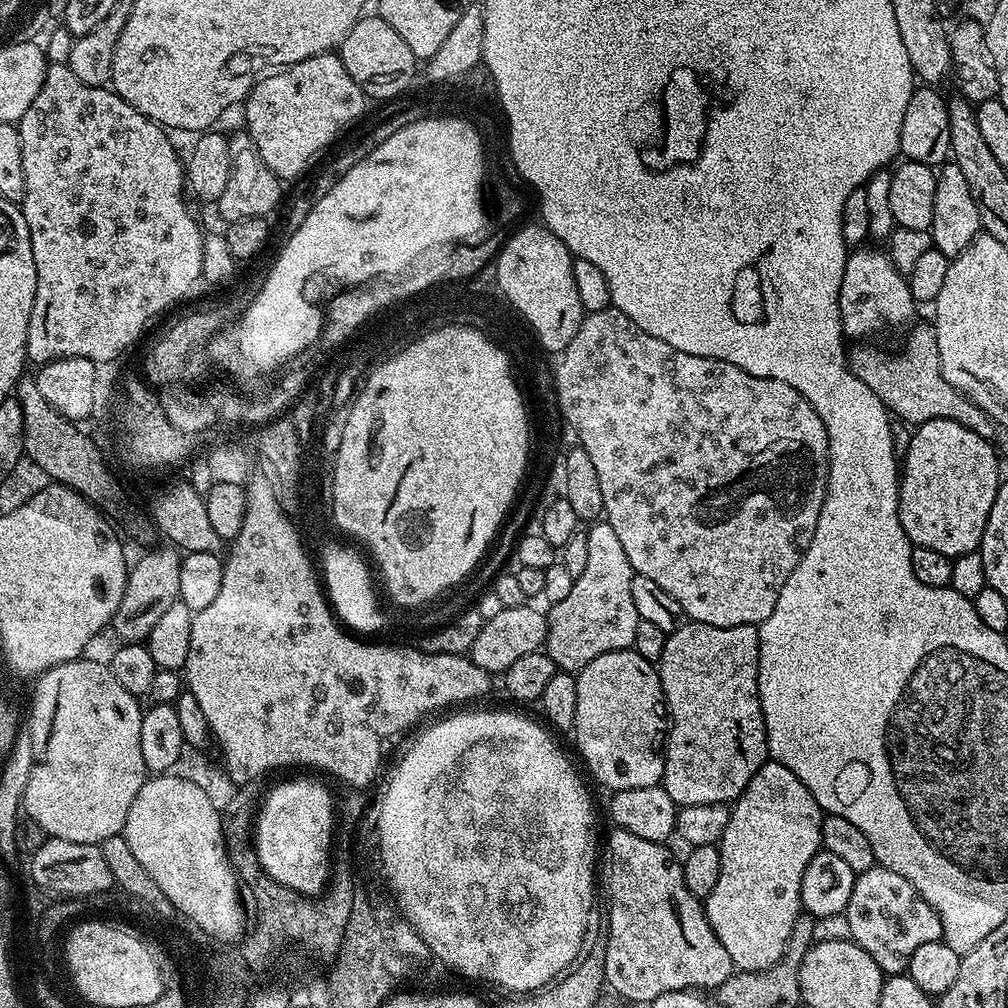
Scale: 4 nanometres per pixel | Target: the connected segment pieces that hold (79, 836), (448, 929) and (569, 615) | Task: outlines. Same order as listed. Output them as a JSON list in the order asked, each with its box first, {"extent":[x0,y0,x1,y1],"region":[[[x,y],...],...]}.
[{"extent":[22,658,146,846],"region":[[[81,658],[79,660],[55,664],[54,667],[48,669],[46,675],[43,677],[42,684],[51,689],[58,690],[60,697],[58,697],[53,728],[42,744],[42,755],[35,761],[35,764],[30,770],[29,781],[26,782],[22,808],[26,813],[27,819],[38,822],[38,826],[42,826],[42,830],[49,837],[57,840],[65,840],[66,842],[74,842],[75,844],[94,844],[100,846],[103,845],[106,838],[114,838],[123,833],[126,814],[130,814],[130,806],[133,804],[134,798],[138,798],[138,790],[142,790],[145,782],[146,769],[142,762],[142,718],[144,714],[141,701],[137,697],[129,694],[118,683],[118,678],[114,678],[111,667],[107,663],[99,664],[96,660],[88,659]]]},{"extent":[376,712,596,994],"region":[[[464,712],[426,729],[395,763],[398,774],[384,800],[380,830],[376,834],[382,870],[401,912],[399,915],[425,946],[440,950],[440,956],[468,973],[471,981],[485,980],[509,988],[512,994],[539,992],[579,958],[589,939],[588,911],[592,908],[592,887],[596,884],[596,812],[592,809],[592,796],[584,785],[585,777],[576,773],[571,758],[552,741],[553,733],[540,724],[516,712]]]},{"extent":[543,522,641,674],"region":[[[606,522],[593,523],[587,534],[590,558],[586,570],[573,579],[570,594],[546,612],[548,633],[543,651],[548,653],[559,671],[573,674],[579,674],[587,664],[594,662],[594,658],[602,658],[602,654],[629,651],[641,620],[634,607],[634,594],[630,591],[634,575],[630,558],[626,558],[618,534],[614,534]]]}]

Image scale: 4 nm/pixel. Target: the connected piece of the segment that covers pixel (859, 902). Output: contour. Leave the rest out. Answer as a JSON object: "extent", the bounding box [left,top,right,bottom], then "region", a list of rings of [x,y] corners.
{"extent":[843,866,944,974],"region":[[[879,866],[857,875],[854,890],[850,890],[850,902],[843,914],[849,920],[850,939],[862,946],[862,950],[866,950],[866,954],[870,954],[886,974],[903,973],[910,962],[910,954],[914,954],[918,946],[926,946],[926,942],[939,940],[944,934],[938,914],[914,890],[914,886],[900,874],[894,874],[894,870]]]}

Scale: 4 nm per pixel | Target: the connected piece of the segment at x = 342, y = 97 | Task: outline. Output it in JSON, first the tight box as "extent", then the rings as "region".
{"extent":[243,52,366,182],"region":[[[323,52],[320,56],[306,58],[297,64],[287,65],[283,70],[273,71],[263,78],[257,79],[243,101],[244,124],[248,137],[258,146],[258,154],[262,154],[262,162],[270,166],[270,170],[282,182],[296,180],[312,164],[312,159],[323,148],[328,148],[336,140],[336,135],[343,128],[348,128],[364,112],[366,97],[364,91],[346,74],[346,66],[342,66],[339,55]]]}

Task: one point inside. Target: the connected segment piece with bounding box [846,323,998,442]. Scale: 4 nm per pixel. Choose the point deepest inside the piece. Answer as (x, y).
(911, 385)

